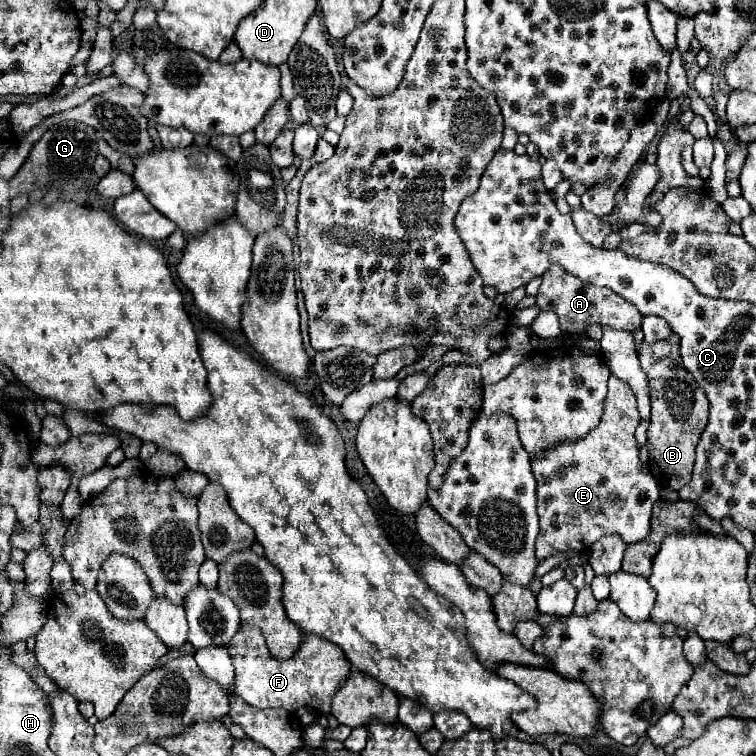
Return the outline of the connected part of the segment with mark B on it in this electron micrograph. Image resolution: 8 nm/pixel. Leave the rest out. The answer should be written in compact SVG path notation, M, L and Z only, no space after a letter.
M668 340L656 344L642 344L638 360L648 376L652 418L648 428L648 466L658 484L670 490L680 490L690 482L694 466L694 450L700 434L708 422L708 398L696 384L694 376L682 366L680 350Z

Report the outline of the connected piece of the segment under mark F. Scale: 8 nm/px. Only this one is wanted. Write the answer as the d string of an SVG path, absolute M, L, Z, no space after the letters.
M242 624L226 648L236 670L232 692L256 708L286 708L288 712L296 712L304 706L318 714L330 714L332 696L340 686L340 680L350 672L344 652L330 640L312 634L304 634L298 652L286 660L270 656L268 648L264 648L262 632L252 624Z

